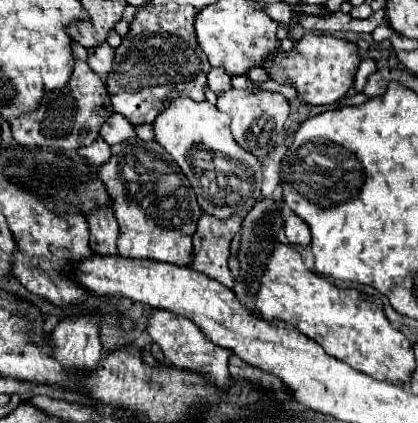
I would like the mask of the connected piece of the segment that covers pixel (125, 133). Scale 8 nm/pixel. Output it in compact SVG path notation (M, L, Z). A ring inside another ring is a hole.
M111 113L109 121L101 125L99 137L103 137L109 145L115 145L115 143L135 137L135 129L133 125L129 125L129 121L125 121L125 117L121 117L121 113Z

